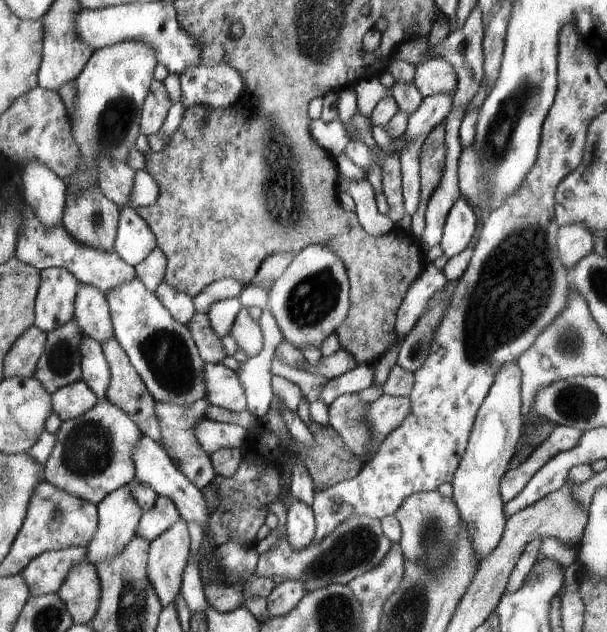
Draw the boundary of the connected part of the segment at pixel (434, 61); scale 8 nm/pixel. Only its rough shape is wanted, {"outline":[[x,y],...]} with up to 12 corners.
{"outline":[[443,58],[415,67],[423,97],[456,91],[453,68]]}

